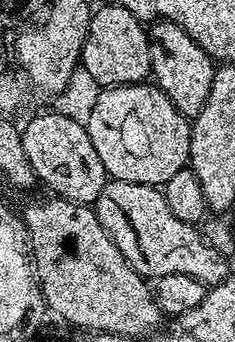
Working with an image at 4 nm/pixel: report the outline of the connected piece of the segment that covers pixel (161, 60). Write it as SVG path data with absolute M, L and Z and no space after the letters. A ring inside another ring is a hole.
M154 21L148 29L148 40L151 41L150 63L152 64L151 80L178 107L184 117L195 119L206 107L210 99L210 85L214 83L217 66L212 57L182 31L182 27L173 21Z

